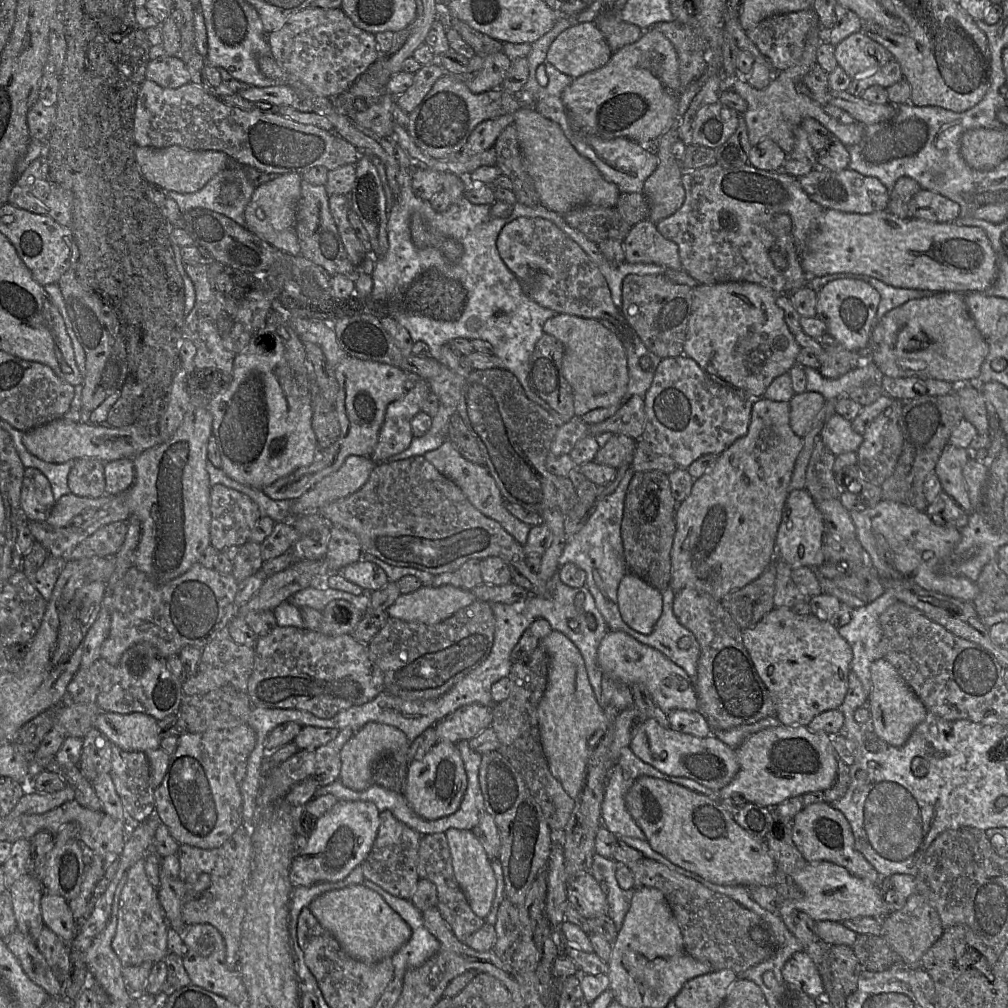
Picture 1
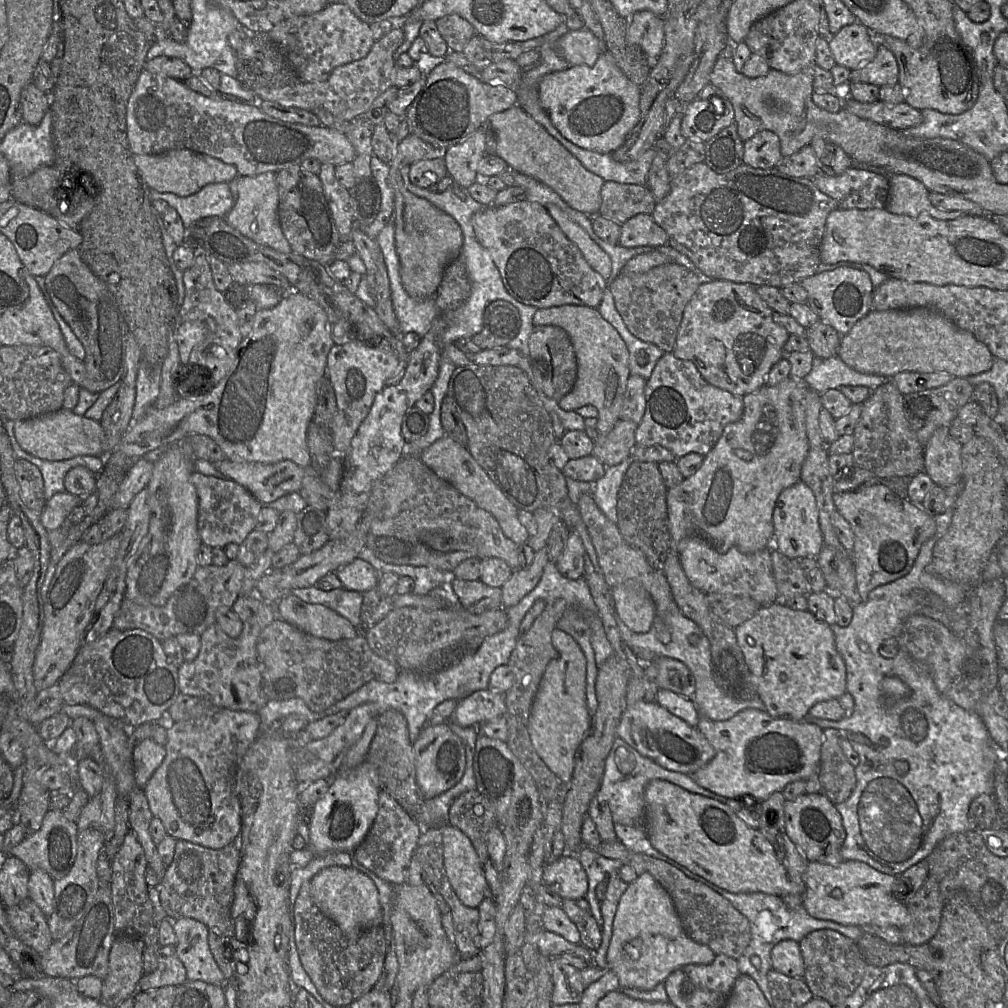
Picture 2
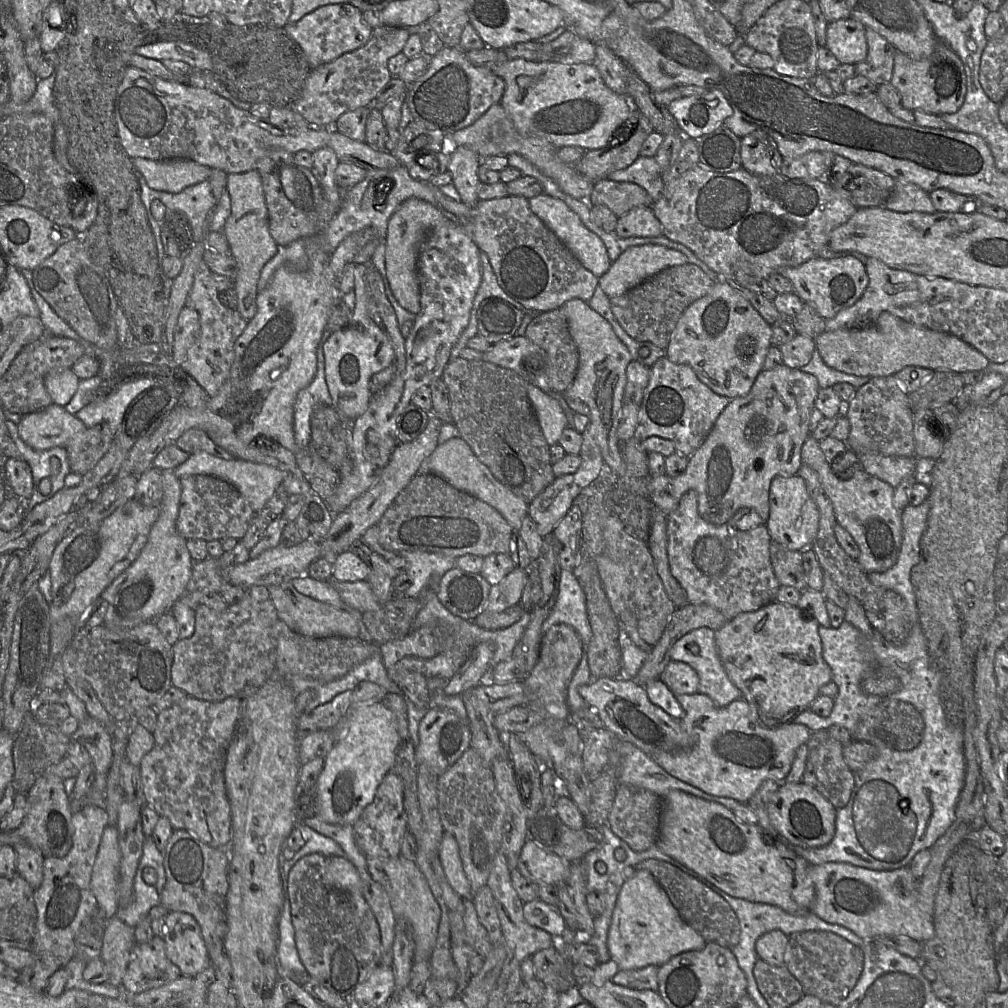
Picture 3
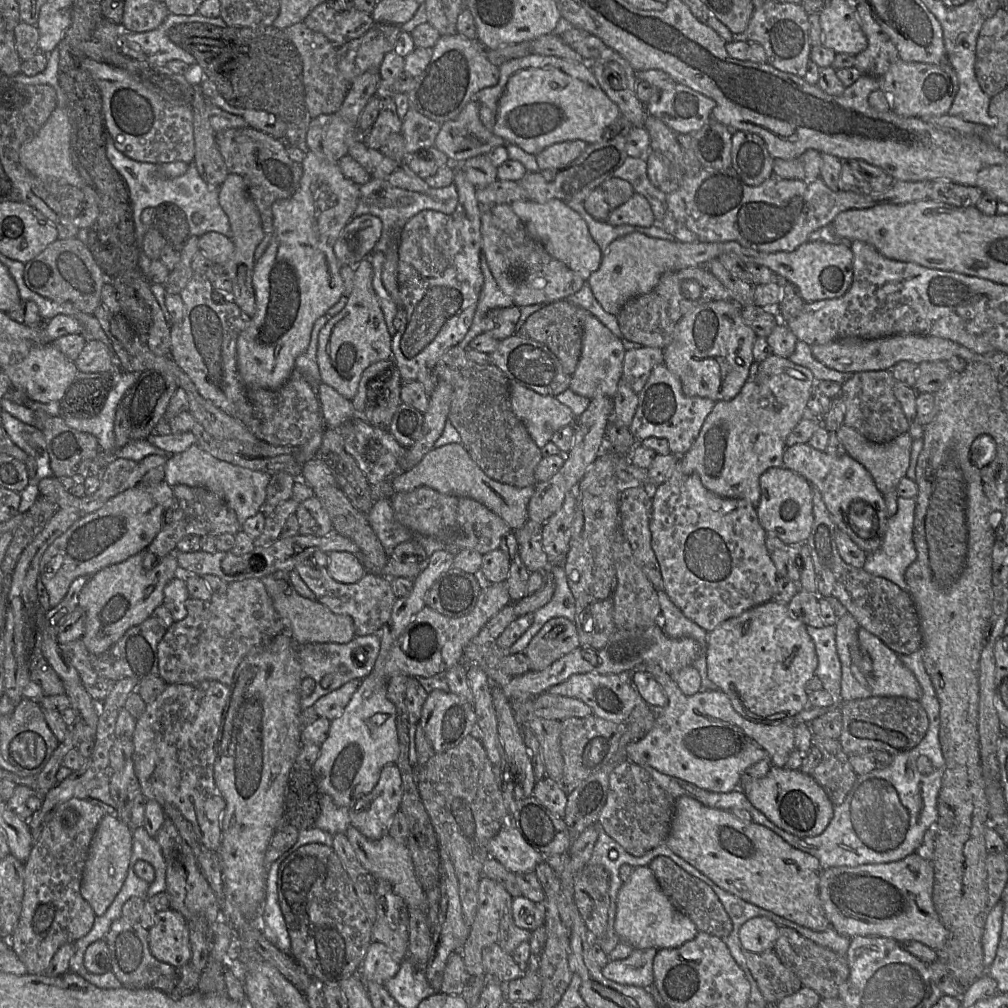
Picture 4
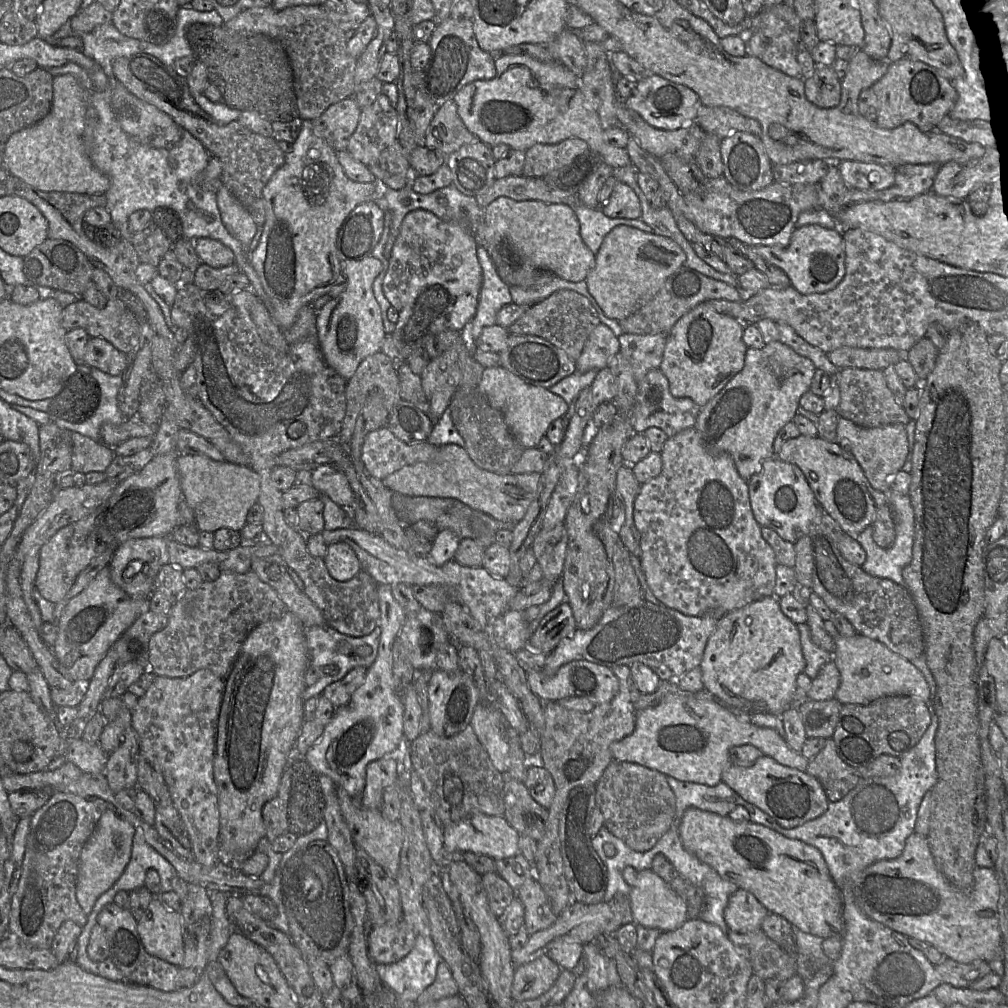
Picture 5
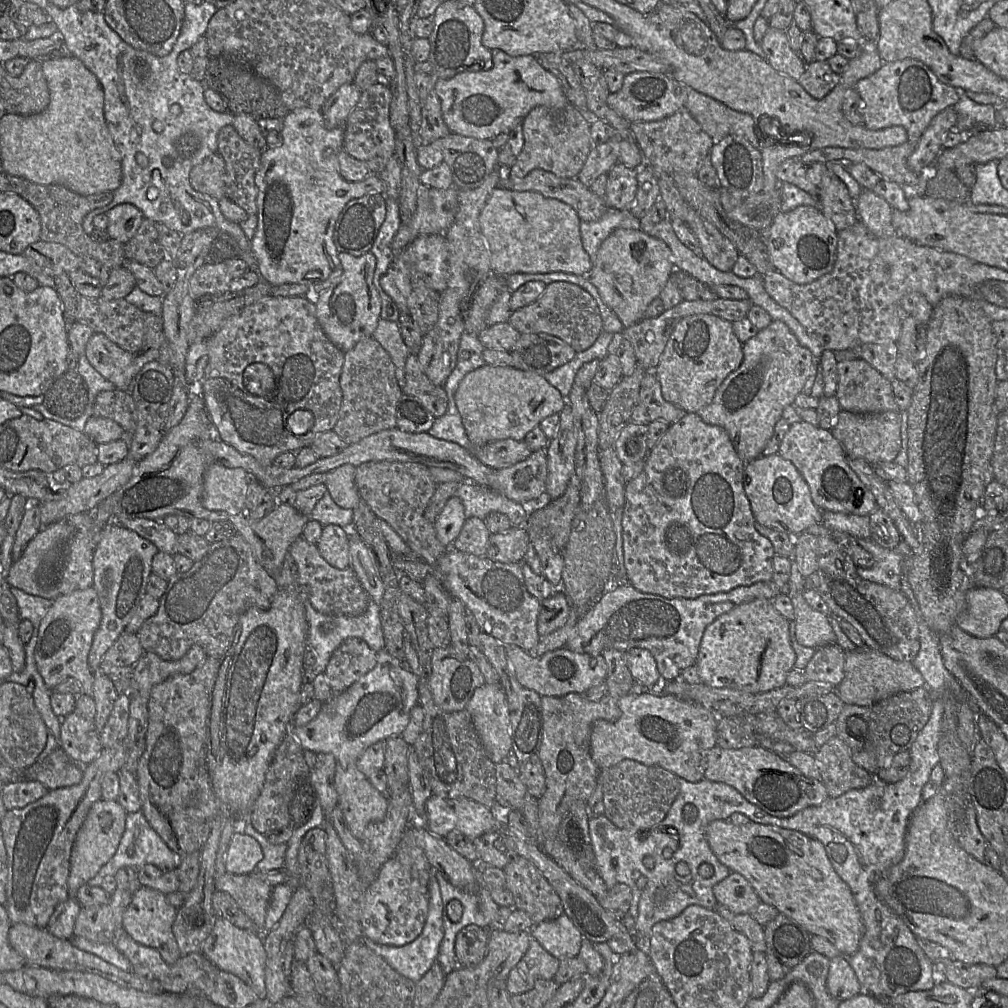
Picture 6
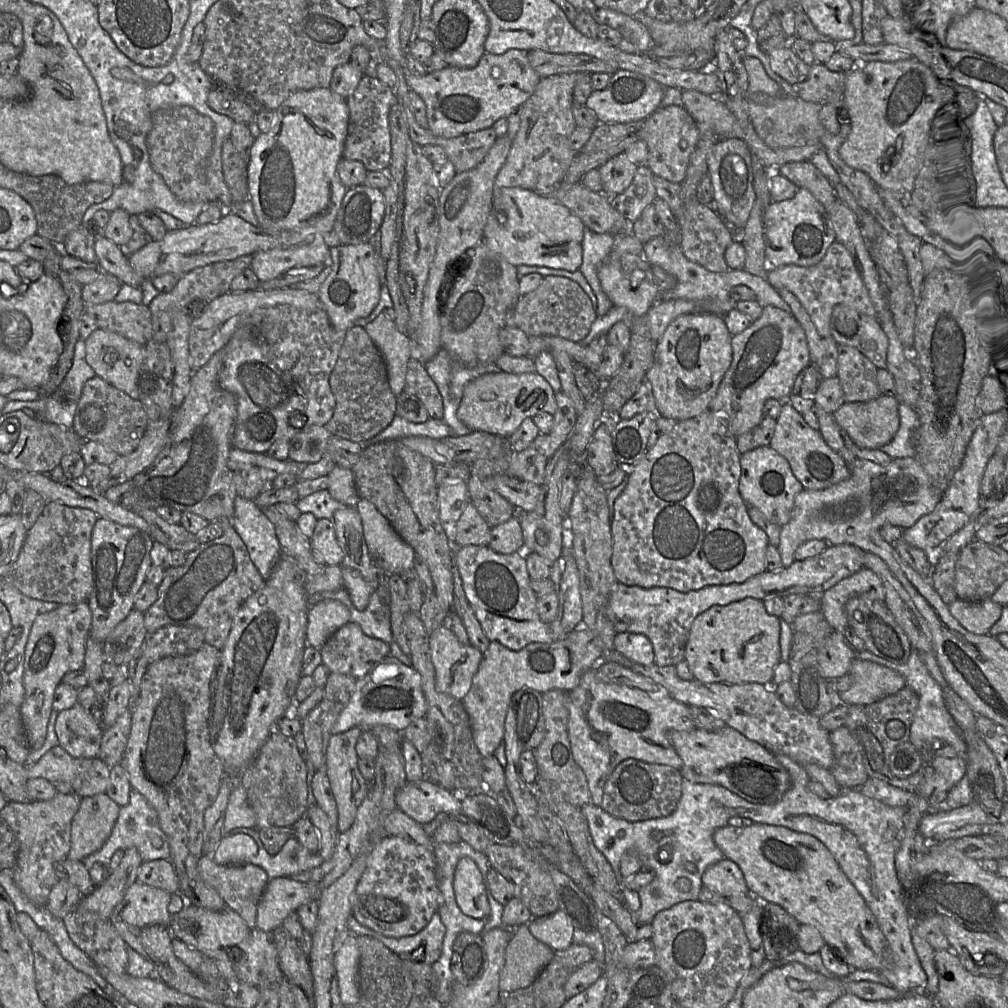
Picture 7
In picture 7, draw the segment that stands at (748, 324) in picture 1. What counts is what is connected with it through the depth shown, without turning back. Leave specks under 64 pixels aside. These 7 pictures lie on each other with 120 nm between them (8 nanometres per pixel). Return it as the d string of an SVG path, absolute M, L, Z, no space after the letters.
M710 313L681 315L655 345L654 363L646 374L658 416L683 421L709 410L732 362L731 338L724 316Z

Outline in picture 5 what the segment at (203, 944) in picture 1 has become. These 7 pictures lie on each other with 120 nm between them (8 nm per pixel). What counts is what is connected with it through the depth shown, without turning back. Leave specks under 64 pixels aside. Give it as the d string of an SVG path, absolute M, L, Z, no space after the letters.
M154 895L140 920L137 931L146 951L170 964L181 966L184 960L184 919L179 910L168 908Z

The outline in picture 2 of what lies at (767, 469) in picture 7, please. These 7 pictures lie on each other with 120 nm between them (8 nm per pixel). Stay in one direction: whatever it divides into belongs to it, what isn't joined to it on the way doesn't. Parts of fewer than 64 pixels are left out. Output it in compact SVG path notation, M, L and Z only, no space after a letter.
M798 481L784 489L777 498L773 510L773 547L791 559L817 558L824 544L818 520L818 510L811 489Z

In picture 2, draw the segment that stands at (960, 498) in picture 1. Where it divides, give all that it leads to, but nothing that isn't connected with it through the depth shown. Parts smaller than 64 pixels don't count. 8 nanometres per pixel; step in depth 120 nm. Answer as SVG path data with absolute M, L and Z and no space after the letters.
M948 427L936 430L924 446L924 472L944 489L962 479L962 444L954 439Z

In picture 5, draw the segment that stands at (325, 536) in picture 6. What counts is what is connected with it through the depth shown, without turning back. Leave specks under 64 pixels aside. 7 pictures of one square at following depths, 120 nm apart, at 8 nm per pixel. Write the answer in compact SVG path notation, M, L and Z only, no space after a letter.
M345 542L329 544L323 560L329 574L338 581L348 581L362 569L354 550Z

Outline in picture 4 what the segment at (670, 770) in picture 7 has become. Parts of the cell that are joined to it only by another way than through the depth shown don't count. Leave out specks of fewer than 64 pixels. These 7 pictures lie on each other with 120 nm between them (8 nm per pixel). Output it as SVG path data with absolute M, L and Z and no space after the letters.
M626 760L610 774L607 800L598 822L627 852L640 857L666 842L671 831L674 805L675 799L644 767Z

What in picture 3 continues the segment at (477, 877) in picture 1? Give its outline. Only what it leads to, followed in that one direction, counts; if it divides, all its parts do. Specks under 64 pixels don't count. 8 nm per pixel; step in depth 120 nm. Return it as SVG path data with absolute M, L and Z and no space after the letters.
M444 832L438 858L451 888L462 898L472 898L471 885L463 869L459 845L449 833Z

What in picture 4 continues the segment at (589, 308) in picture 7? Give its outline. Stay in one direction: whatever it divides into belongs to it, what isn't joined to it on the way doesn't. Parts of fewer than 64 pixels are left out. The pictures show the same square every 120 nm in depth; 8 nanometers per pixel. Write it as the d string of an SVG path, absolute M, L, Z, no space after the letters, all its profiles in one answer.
M564 299L545 305L531 314L517 334L546 345L558 357L564 370L572 376L580 359L584 324L589 314L588 310Z

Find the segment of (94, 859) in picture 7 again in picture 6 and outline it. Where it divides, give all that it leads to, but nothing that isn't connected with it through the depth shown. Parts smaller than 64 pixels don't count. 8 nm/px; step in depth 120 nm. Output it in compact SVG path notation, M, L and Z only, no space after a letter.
M143 811L127 813L126 827L114 856L101 868L99 873L89 880L90 886L99 886L106 876L114 876L117 871L124 867L139 870L141 867L152 864L163 871L177 869L180 857L178 857L164 842L160 835L151 827L146 820Z

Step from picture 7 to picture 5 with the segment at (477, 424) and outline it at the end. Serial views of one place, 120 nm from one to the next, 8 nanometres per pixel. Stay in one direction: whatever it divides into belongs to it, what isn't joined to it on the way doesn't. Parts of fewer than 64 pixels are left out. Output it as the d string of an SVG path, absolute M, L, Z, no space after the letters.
M502 366L486 367L479 384L489 403L500 410L517 441L524 448L537 448L550 424L563 418L569 408L565 400L549 389L530 385Z

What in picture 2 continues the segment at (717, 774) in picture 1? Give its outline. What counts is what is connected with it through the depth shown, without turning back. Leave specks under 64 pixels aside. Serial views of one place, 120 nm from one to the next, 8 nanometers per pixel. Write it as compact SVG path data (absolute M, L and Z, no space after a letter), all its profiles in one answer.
M638 701L626 706L617 727L617 737L637 750L642 756L654 760L660 766L692 774L708 764L715 751L705 736L682 719L672 715L656 702Z

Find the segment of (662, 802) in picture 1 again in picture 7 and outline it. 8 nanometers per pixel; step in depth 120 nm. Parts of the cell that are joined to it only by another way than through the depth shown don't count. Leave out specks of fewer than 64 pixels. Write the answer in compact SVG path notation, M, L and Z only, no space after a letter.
M753 823L748 827L728 824L718 828L713 840L724 857L740 868L753 896L764 903L781 906L799 924L815 927L850 967L880 971L891 964L887 940L874 915L818 839L786 827Z

